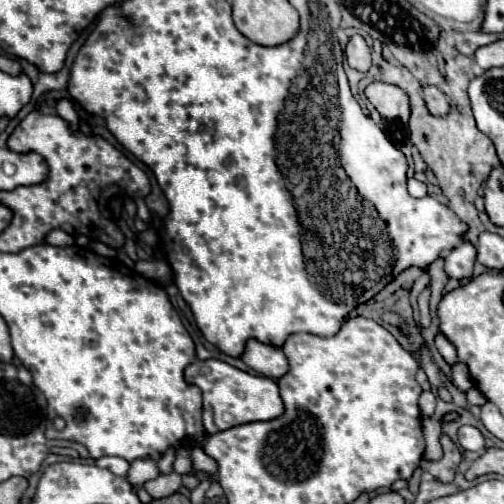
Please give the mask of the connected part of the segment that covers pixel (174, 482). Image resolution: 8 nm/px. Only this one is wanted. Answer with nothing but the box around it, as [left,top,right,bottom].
[143,471,181,499]

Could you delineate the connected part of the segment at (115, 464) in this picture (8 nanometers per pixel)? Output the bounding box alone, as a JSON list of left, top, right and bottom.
[105,456,130,476]

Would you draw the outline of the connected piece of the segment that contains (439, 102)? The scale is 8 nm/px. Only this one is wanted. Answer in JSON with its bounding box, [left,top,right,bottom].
[423,87,449,117]

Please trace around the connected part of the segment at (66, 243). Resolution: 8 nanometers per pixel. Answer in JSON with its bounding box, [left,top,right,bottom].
[45,229,75,247]

